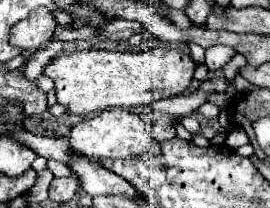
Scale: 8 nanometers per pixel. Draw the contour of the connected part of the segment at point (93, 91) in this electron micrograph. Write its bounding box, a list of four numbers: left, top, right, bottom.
[46,47,196,115]

